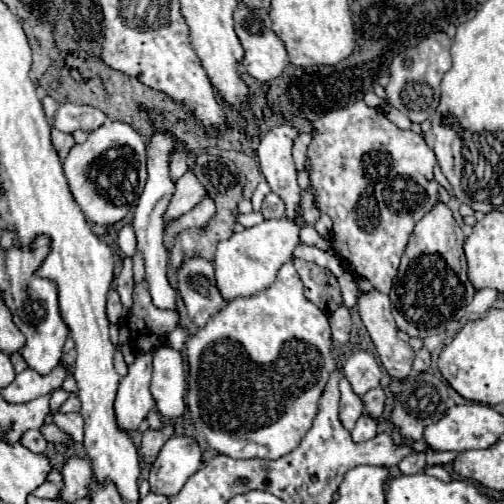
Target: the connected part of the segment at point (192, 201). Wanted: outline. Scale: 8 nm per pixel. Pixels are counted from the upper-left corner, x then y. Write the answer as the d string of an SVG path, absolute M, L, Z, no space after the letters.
M189 169L181 179L177 179L175 183L175 195L165 211L165 221L175 219L187 211L191 211L205 195L203 185L197 181L197 175L193 173L193 169Z

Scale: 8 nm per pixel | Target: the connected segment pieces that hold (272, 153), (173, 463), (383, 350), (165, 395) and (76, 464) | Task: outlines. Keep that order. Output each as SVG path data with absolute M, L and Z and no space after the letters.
M289 125L273 127L259 143L257 155L261 163L261 171L271 187L285 201L285 215L293 217L299 207L299 185L297 185L297 169L293 161L293 141L299 137L299 131Z
M173 435L163 449L159 451L151 473L149 483L153 493L167 497L177 495L187 479L197 473L201 467L201 449L193 437Z
M377 289L369 291L369 293L361 293L359 301L357 301L357 309L363 324L365 325L381 359L381 365L387 369L387 373L397 379L397 381L409 381L411 371L413 371L413 359L415 359L415 351L409 347L409 343L401 341L397 337L397 325L393 321L391 301L387 295L379 293Z
M161 347L153 357L151 395L165 419L175 419L185 413L185 391L187 383L183 355L171 347Z
M71 457L65 463L61 475L65 479L65 489L63 489L63 501L65 503L73 503L75 499L87 497L91 493L93 469L89 465L89 459Z

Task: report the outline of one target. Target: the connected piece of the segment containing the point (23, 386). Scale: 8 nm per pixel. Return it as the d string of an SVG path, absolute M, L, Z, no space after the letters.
M59 363L47 375L39 375L33 369L25 369L15 377L15 381L9 387L1 389L1 393L3 399L9 403L29 403L41 395L49 395L55 389L59 389L67 379L67 375L71 373L73 373L73 365L63 365L63 363Z

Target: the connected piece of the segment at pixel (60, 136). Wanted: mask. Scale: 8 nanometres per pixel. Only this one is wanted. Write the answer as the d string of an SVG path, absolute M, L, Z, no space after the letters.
M57 129L51 131L51 141L53 141L53 147L55 147L57 153L59 153L59 159L65 159L65 157L69 155L69 149L75 145L75 141L73 141L71 135L61 133L61 131L57 131Z

